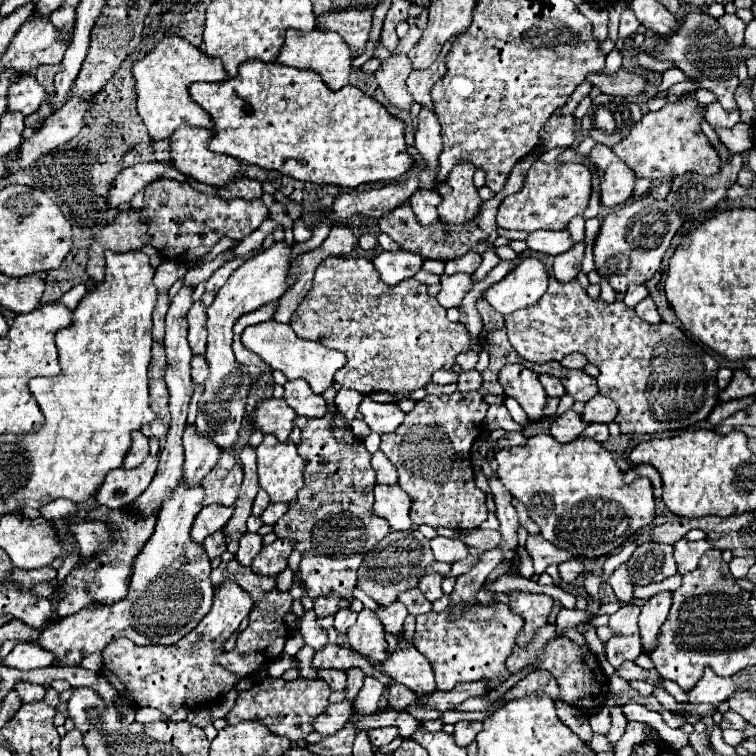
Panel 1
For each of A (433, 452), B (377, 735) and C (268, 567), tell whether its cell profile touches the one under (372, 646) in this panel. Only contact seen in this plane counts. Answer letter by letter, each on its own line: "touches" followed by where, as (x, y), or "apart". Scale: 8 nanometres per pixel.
A: apart
B: apart
C: apart

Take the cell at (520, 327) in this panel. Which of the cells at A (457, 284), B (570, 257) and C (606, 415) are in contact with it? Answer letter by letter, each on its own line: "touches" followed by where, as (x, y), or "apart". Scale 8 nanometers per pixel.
A: apart
B: touches (561, 281)
C: touches (613, 402)

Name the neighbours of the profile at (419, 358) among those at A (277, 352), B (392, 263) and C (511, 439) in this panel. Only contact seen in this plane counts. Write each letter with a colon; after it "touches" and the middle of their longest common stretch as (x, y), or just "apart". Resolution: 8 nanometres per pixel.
A: touches (322, 345)
B: touches (384, 281)
C: apart

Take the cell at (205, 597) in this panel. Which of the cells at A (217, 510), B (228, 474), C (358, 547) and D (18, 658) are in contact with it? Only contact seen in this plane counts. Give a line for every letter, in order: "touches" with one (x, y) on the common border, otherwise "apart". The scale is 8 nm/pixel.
A: touches (192, 526)
B: touches (204, 494)
C: apart
D: touches (49, 651)

